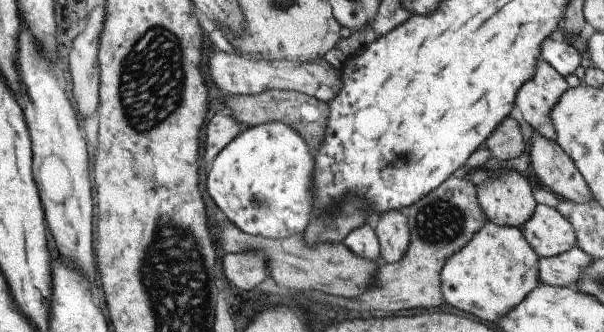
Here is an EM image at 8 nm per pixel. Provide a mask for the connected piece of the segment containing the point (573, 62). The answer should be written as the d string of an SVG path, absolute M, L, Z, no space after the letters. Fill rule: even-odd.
M550 36L540 46L541 57L562 77L573 74L580 65L583 56L562 38Z

